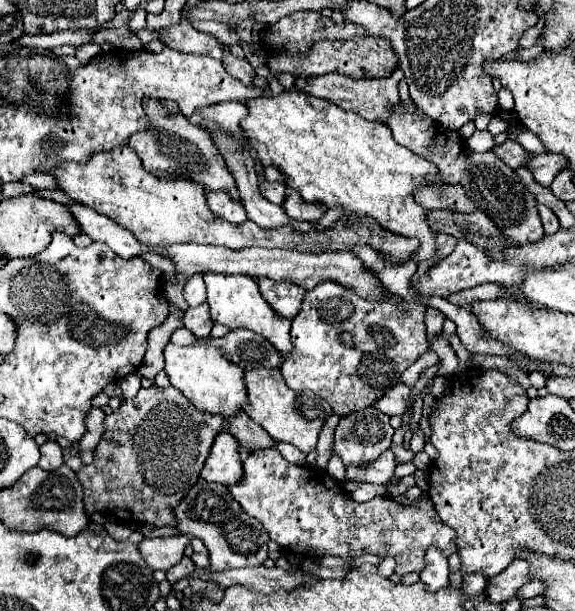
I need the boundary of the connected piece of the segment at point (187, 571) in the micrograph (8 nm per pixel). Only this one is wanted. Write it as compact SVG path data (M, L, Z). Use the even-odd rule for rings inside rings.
M184 556L176 566L172 566L168 572L166 572L166 578L168 578L168 582L170 584L174 584L176 580L180 580L180 578L186 578L186 576L190 576L190 574L194 574L194 562L188 558L188 556Z

